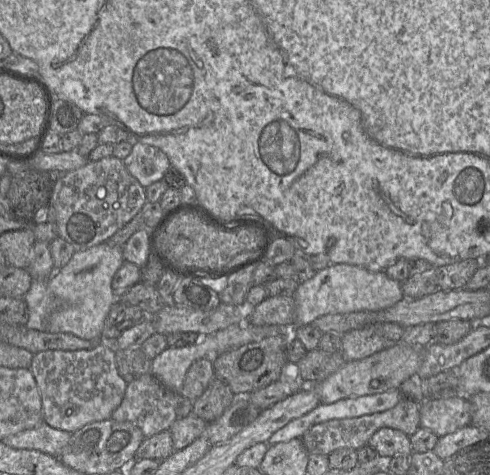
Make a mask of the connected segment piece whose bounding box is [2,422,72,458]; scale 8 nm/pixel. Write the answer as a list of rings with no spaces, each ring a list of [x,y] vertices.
[[[42,422],[33,429],[8,436],[2,442],[15,449],[38,450],[59,458],[71,435],[70,432],[54,429]]]

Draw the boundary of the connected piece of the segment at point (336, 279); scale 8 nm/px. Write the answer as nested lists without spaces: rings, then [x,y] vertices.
[[[346,263],[331,264],[316,272],[314,277],[299,284],[294,294],[294,327],[310,324],[327,314],[376,311],[393,306],[403,299],[402,283],[390,279],[384,271],[371,272]]]

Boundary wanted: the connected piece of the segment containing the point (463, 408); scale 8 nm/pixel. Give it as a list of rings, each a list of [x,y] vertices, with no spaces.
[[[462,394],[427,398],[420,404],[420,428],[429,429],[439,438],[470,425],[471,420],[470,397]]]

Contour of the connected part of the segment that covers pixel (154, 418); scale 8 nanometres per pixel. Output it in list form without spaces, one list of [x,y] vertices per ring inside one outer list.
[[[150,372],[127,384],[123,400],[113,412],[111,419],[135,424],[142,430],[144,438],[150,437],[164,430],[169,430],[178,418],[176,414],[177,399],[178,393],[164,386]]]

